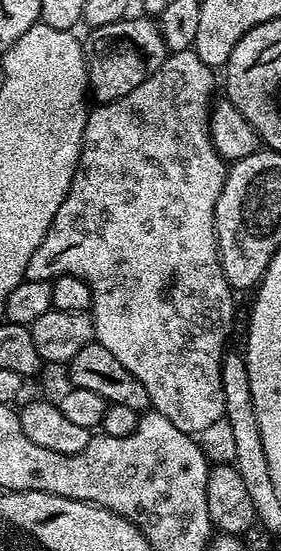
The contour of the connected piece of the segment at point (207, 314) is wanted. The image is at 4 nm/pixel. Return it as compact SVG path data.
M187 49L181 53L174 53L164 58L162 67L158 67L158 71L154 71L154 75L150 75L142 83L138 83L138 87L134 87L134 91L130 91L130 95L122 95L113 101L105 101L97 104L96 110L87 114L84 123L84 142L80 148L80 158L78 159L78 167L74 179L70 183L70 191L66 195L66 199L62 199L62 207L58 207L58 215L54 215L54 219L50 223L50 227L46 231L46 235L42 239L42 243L38 243L38 251L34 251L34 255L30 255L30 263L26 263L25 278L30 281L52 281L69 273L78 279L85 281L90 287L90 295L92 296L92 326L96 332L95 344L106 347L106 351L110 351L110 355L114 355L114 359L118 359L118 363L122 363L122 367L126 367L126 371L130 371L130 375L134 375L134 379L138 379L138 383L142 383L142 387L146 387L146 395L148 396L148 404L155 412L166 415L166 419L170 419L170 423L174 423L174 427L178 427L178 431L189 435L199 435L205 431L216 420L223 418L224 400L222 399L222 359L226 352L224 344L228 341L228 332L232 329L232 316L235 315L236 309L232 306L232 296L234 290L229 285L226 275L222 271L222 263L220 262L220 247L216 244L216 204L218 203L218 195L224 186L224 174L226 172L226 162L218 155L218 151L214 151L214 143L210 139L210 127L208 126L208 115L212 111L214 104L214 96L212 92L218 89L218 77L214 74L213 66L202 63L202 59L198 59L198 55L192 49Z

